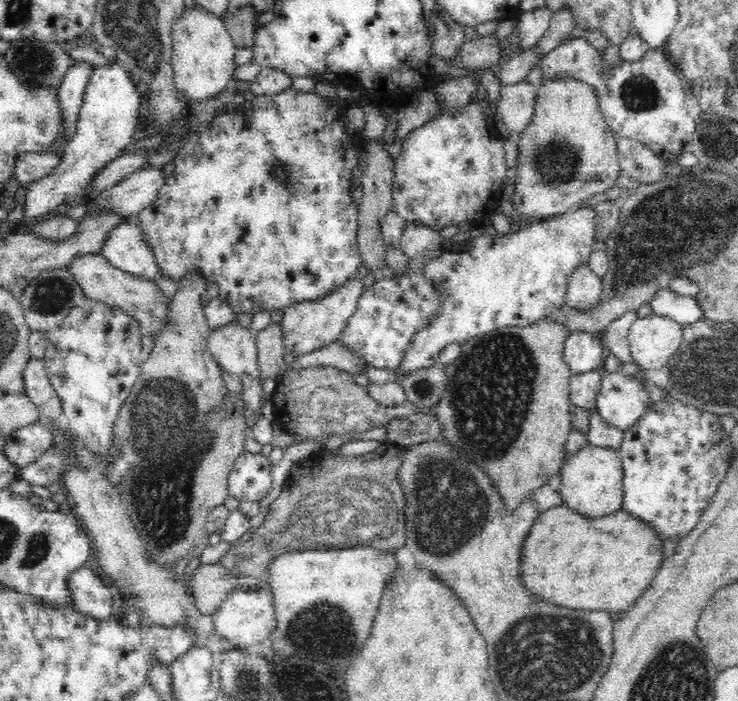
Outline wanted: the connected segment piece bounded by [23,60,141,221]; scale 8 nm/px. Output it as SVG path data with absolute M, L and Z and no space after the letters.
M118 60L95 68L84 93L75 128L76 134L64 147L61 164L54 174L26 185L23 218L35 221L50 215L58 206L86 195L96 172L112 160L120 158L120 155L125 154L126 148L134 142L140 101L140 90L132 78L132 73Z

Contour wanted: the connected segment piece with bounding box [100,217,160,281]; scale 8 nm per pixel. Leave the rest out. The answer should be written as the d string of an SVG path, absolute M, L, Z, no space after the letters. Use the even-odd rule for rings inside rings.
M126 218L108 234L101 254L112 267L126 275L155 281L159 271L151 246L146 244L137 220Z

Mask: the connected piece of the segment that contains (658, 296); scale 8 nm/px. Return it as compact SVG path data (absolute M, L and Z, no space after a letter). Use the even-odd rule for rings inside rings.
M670 287L658 289L649 302L649 308L652 308L652 313L667 316L681 325L691 325L696 321L705 320L696 298L680 296Z

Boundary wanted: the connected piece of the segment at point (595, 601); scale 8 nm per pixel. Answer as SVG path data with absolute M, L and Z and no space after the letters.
M563 504L545 510L535 522L522 550L522 580L524 586L534 592L534 596L556 606L574 610L624 612L650 586L664 561L663 542L652 525L623 508L608 516L592 518Z

